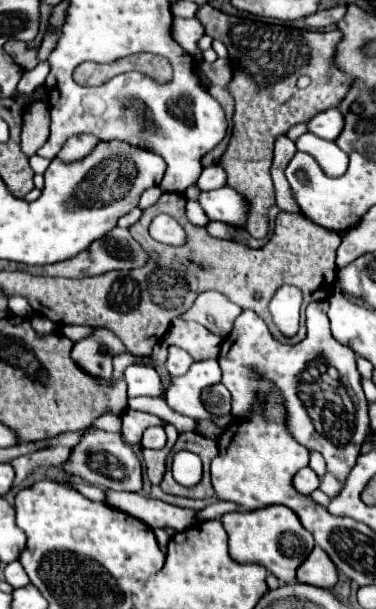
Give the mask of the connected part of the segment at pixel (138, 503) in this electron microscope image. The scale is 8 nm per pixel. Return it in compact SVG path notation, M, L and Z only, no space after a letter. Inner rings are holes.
M106 490L106 504L132 514L134 518L146 522L150 528L176 528L178 532L190 528L196 522L196 510L192 508L180 508L172 506L168 502L156 500L156 498L146 498L140 494L130 494L130 492L112 492Z

